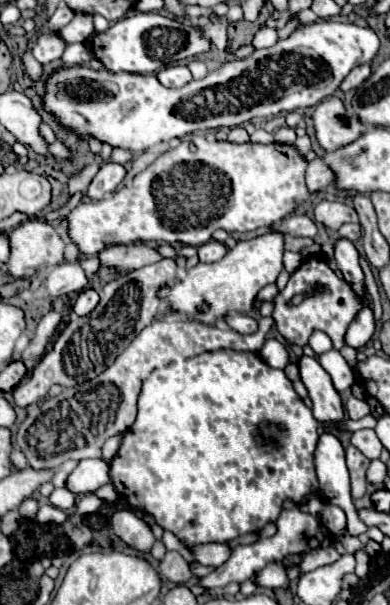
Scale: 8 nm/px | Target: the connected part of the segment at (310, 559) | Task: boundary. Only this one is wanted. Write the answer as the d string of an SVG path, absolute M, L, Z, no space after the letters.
M331 546L327 548L334 549L318 548L314 551L309 551L309 553L306 553L299 564L302 571L301 573L313 571L318 567L331 564L340 558L341 555L337 552L335 547Z

